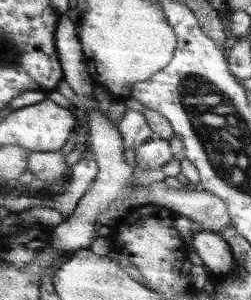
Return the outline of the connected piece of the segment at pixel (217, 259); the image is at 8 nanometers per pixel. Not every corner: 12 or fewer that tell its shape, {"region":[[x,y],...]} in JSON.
{"region":[[201,225],[192,247],[208,272],[235,268],[231,247]]}

